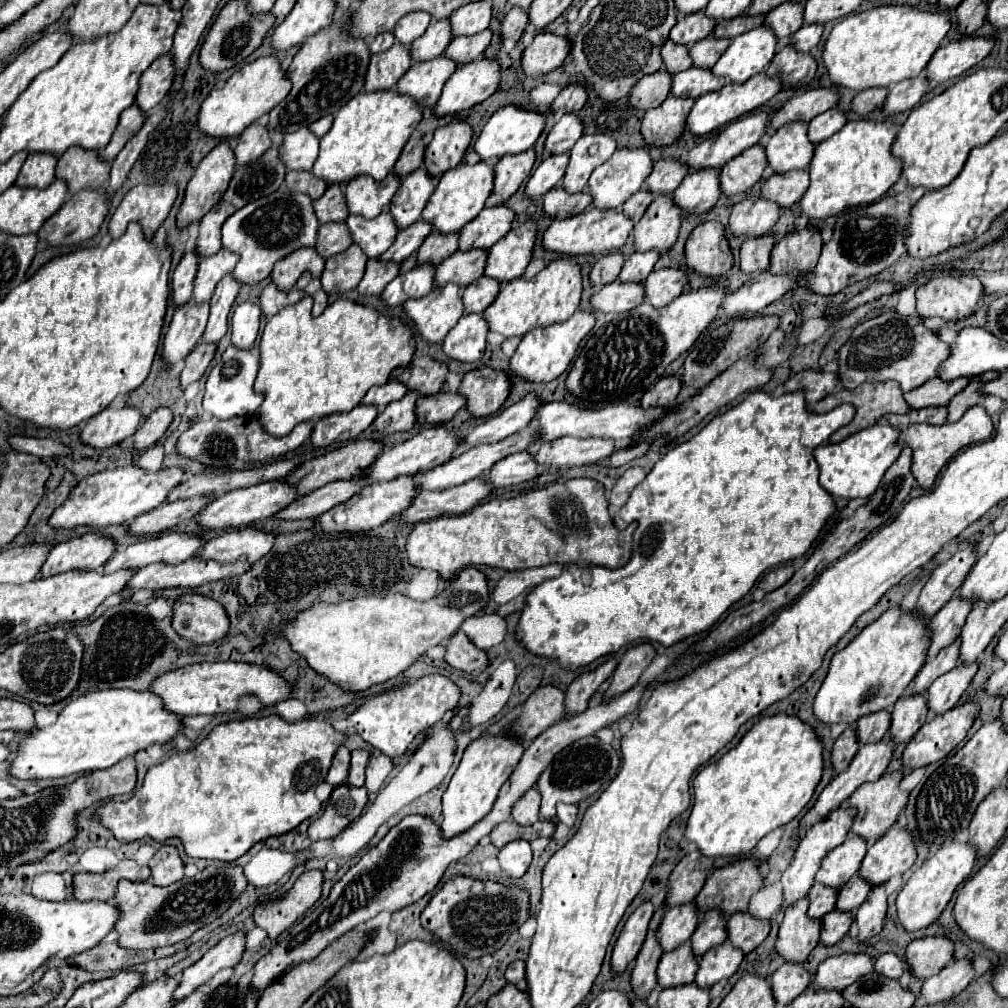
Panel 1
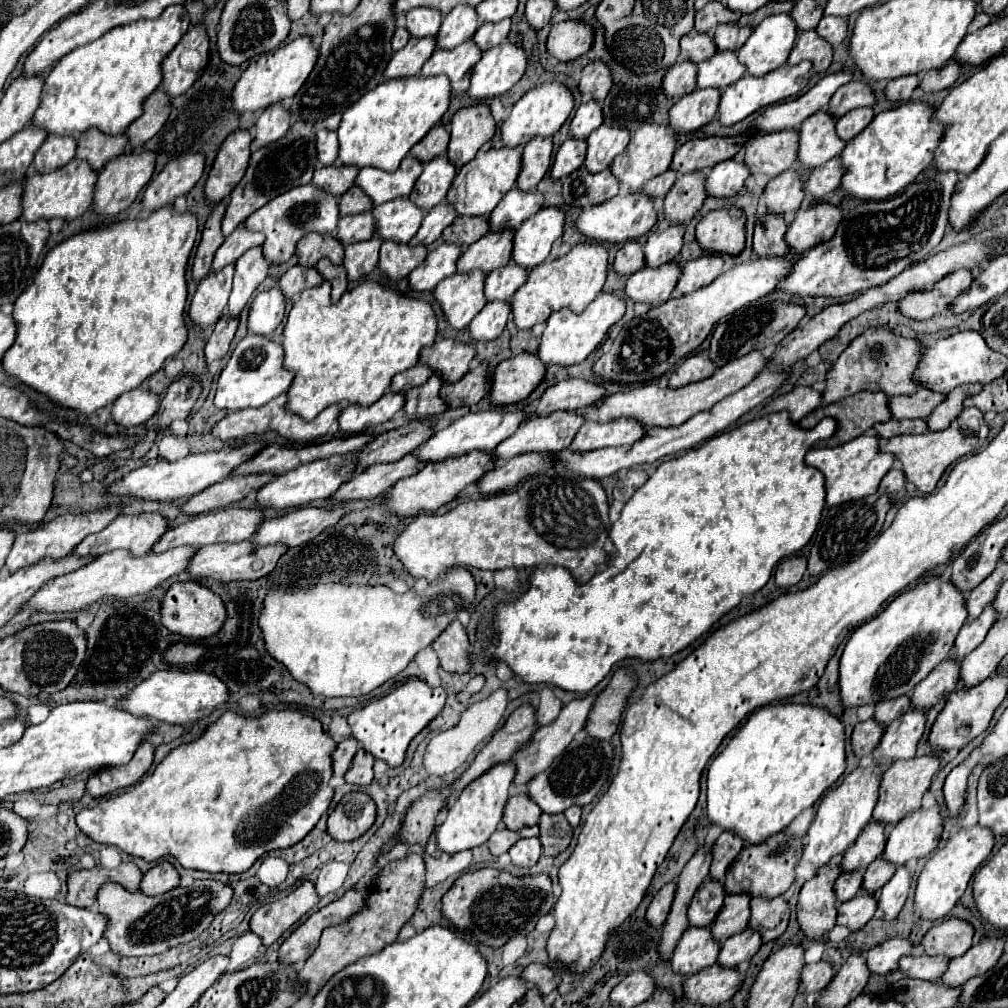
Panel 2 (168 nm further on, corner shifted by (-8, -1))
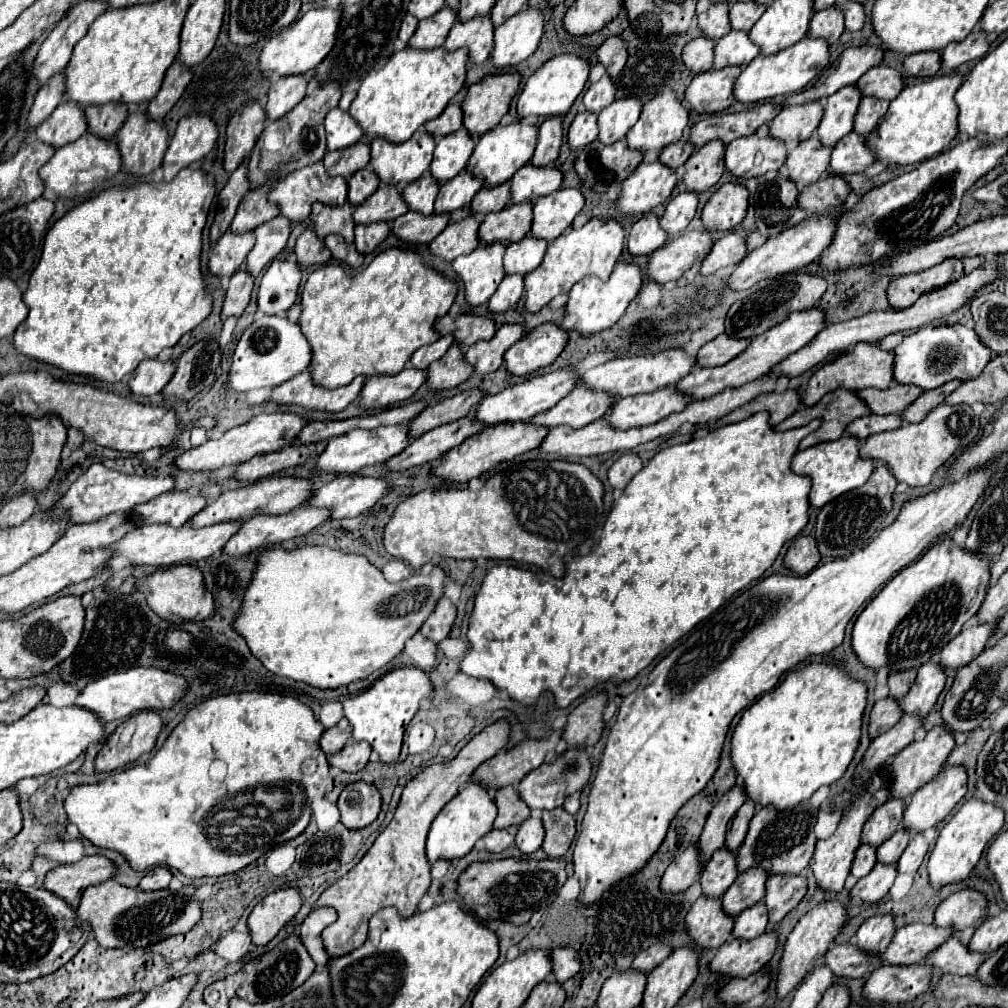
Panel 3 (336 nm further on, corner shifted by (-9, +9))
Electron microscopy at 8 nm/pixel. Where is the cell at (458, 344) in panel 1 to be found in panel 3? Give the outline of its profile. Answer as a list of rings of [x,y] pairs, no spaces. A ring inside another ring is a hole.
[[[505,275],[493,297],[489,299],[489,309],[491,313],[503,313],[511,309],[523,295],[523,277],[515,275]]]

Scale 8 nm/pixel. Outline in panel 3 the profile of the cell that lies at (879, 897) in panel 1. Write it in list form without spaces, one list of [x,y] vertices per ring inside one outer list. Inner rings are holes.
[[[915,833],[911,837],[907,849],[903,851],[901,859],[897,861],[897,867],[899,867],[897,871],[899,873],[911,873],[911,875],[915,875],[915,871],[919,869],[919,865],[923,863],[923,859],[927,855],[927,851],[929,851],[929,843],[927,843],[925,835],[923,833],[919,833],[919,835]]]

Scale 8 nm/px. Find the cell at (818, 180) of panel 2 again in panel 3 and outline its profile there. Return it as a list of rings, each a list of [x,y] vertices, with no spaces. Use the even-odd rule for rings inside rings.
[[[851,131],[843,141],[839,141],[831,155],[829,169],[835,175],[851,175],[851,173],[863,173],[869,165],[875,163],[875,153],[867,149],[865,145],[867,137]]]

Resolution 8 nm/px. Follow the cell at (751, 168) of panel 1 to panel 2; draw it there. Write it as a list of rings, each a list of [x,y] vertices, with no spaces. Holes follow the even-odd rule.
[[[794,129],[754,137],[746,145],[744,163],[750,173],[766,173],[770,177],[790,169],[796,163],[798,135]]]

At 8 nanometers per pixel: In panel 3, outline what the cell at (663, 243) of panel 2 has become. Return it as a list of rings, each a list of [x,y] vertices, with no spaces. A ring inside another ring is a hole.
[[[679,191],[665,207],[665,213],[661,217],[661,227],[669,233],[669,235],[675,235],[675,233],[681,233],[689,223],[691,223],[691,217],[695,215],[695,209],[697,209],[697,203],[699,203],[699,193],[695,191]]]

